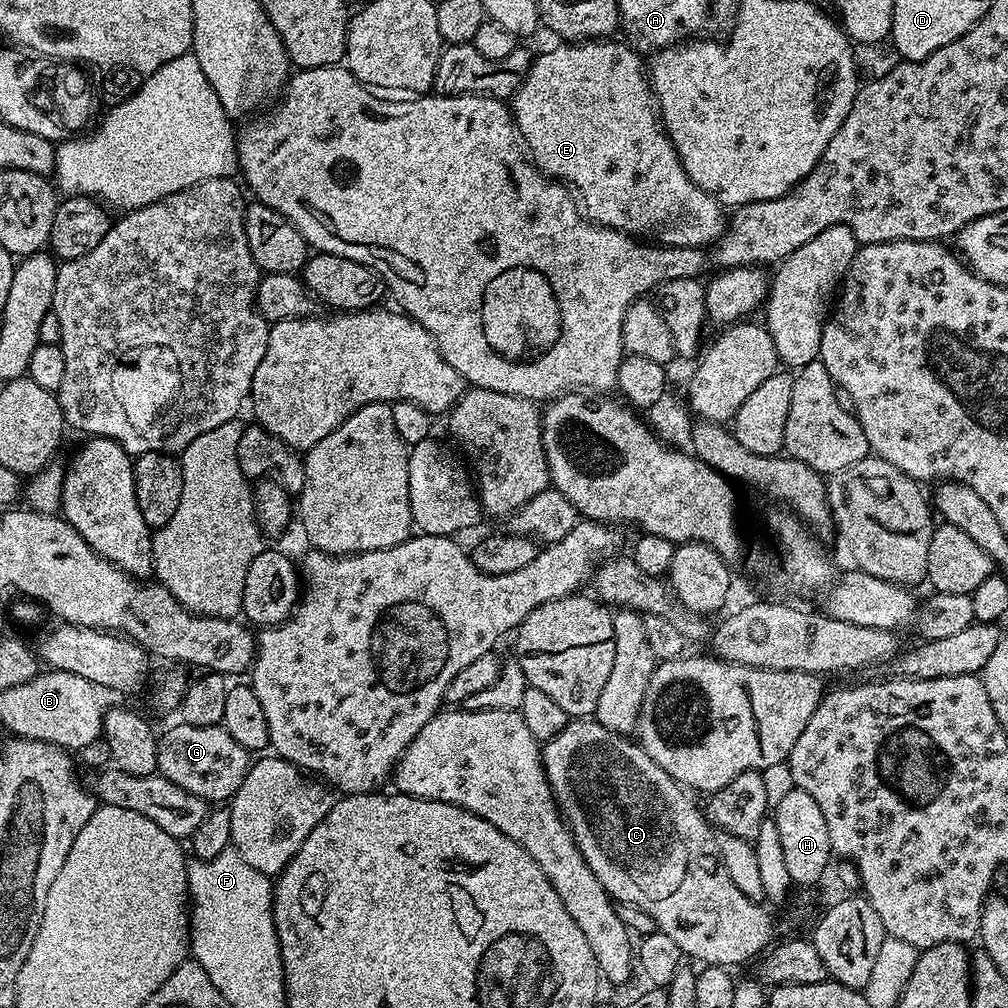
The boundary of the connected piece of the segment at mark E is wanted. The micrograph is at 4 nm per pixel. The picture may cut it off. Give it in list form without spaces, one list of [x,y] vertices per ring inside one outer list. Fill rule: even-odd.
[[[616,38],[560,42],[557,43],[557,48],[552,48],[549,52],[542,53],[541,56],[537,55],[532,61],[532,68],[526,74],[526,78],[520,83],[520,89],[516,91],[515,96],[510,101],[510,111],[519,139],[523,141],[526,148],[526,143],[528,143],[529,149],[527,148],[527,151],[530,153],[531,163],[535,164],[545,176],[571,186],[578,193],[578,196],[578,191],[580,191],[581,197],[579,196],[579,199],[582,201],[583,211],[593,223],[619,232],[626,232],[644,242],[657,240],[658,243],[669,244],[672,248],[700,248],[703,244],[711,246],[724,233],[726,227],[725,205],[717,202],[710,194],[703,192],[686,174],[684,163],[681,162],[680,155],[677,154],[676,148],[672,144],[672,139],[664,131],[663,123],[658,115],[658,109],[654,103],[654,93],[650,87],[649,77],[646,75],[645,61],[640,61],[639,54],[641,55],[641,53],[635,47],[629,46],[627,43],[624,44],[619,44]]]

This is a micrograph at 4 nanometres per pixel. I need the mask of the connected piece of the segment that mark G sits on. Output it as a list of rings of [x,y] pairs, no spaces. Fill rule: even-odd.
[[[176,722],[173,728],[168,728],[158,736],[158,762],[156,772],[166,777],[174,786],[182,786],[182,790],[190,790],[198,798],[209,802],[228,802],[246,778],[250,765],[250,754],[230,734],[226,734],[223,726],[211,724],[210,726],[194,726],[183,722]]]

